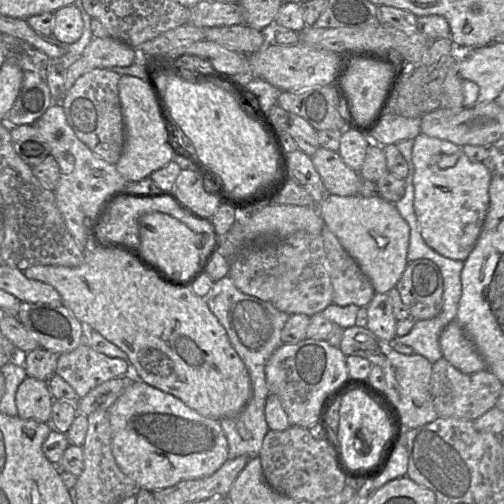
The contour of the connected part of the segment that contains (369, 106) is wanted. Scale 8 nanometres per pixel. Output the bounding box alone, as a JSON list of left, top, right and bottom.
[340,54,400,127]

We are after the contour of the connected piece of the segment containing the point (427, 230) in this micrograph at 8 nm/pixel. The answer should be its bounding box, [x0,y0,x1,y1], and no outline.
[413,133,493,261]

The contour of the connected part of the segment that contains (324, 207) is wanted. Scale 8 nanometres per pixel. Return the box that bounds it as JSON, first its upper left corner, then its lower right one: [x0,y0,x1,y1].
[318,195,410,293]

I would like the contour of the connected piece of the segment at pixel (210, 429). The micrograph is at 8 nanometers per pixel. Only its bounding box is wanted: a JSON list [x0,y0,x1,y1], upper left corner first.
[107,379,229,491]

